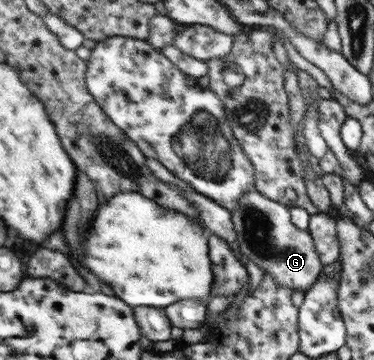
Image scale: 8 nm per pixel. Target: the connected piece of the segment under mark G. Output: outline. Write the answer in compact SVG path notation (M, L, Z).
M258 190L240 198L239 209L231 213L240 250L280 287L308 291L320 278L324 264L309 231L300 230L291 221L291 209L264 196Z

